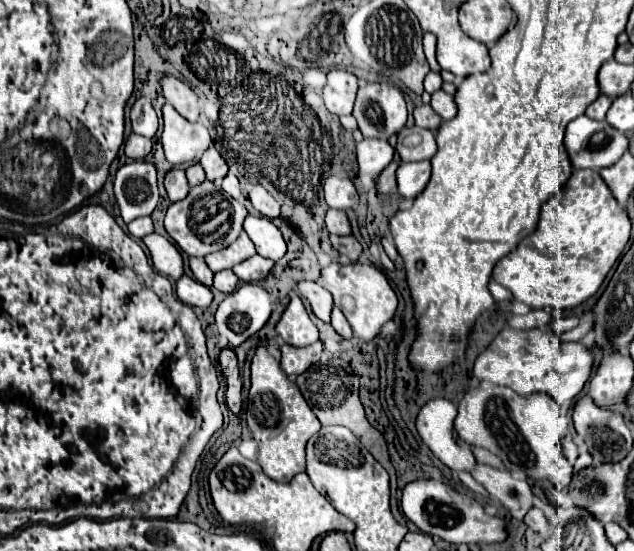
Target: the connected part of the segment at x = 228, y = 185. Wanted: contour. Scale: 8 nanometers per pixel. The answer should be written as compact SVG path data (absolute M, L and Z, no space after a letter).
M230 173L223 179L222 188L234 199L237 199L241 195L241 188L238 178Z

